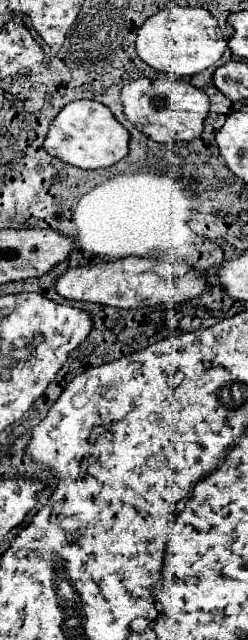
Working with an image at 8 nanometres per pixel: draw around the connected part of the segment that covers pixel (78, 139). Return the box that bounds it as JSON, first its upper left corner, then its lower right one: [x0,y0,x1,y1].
[44,101,130,169]

